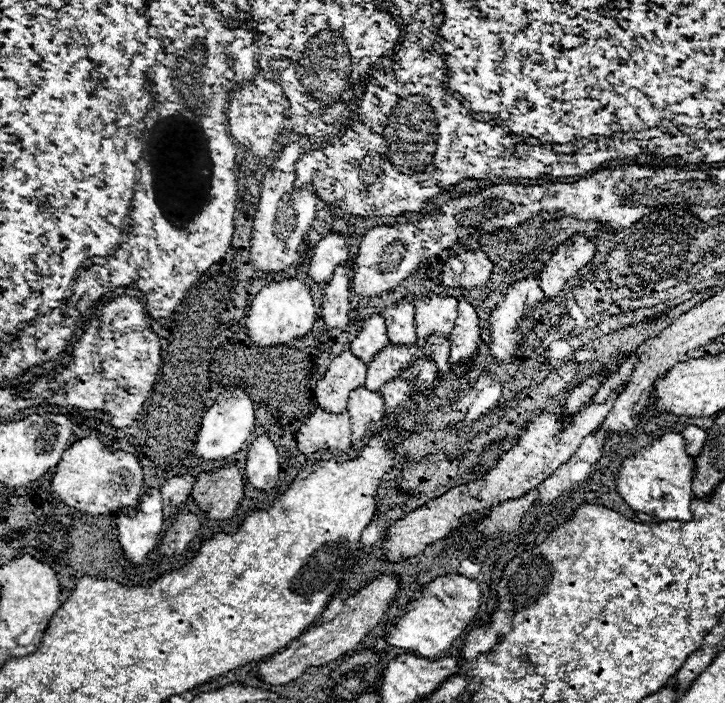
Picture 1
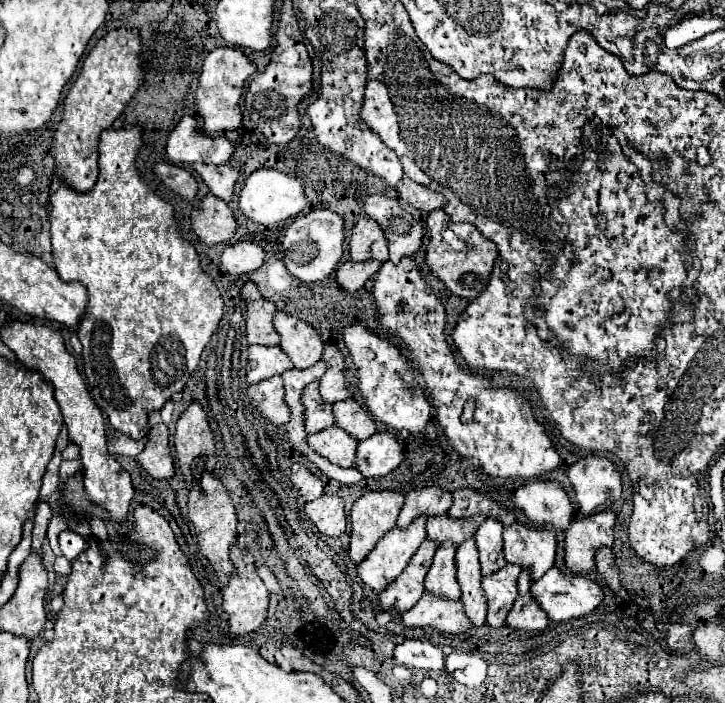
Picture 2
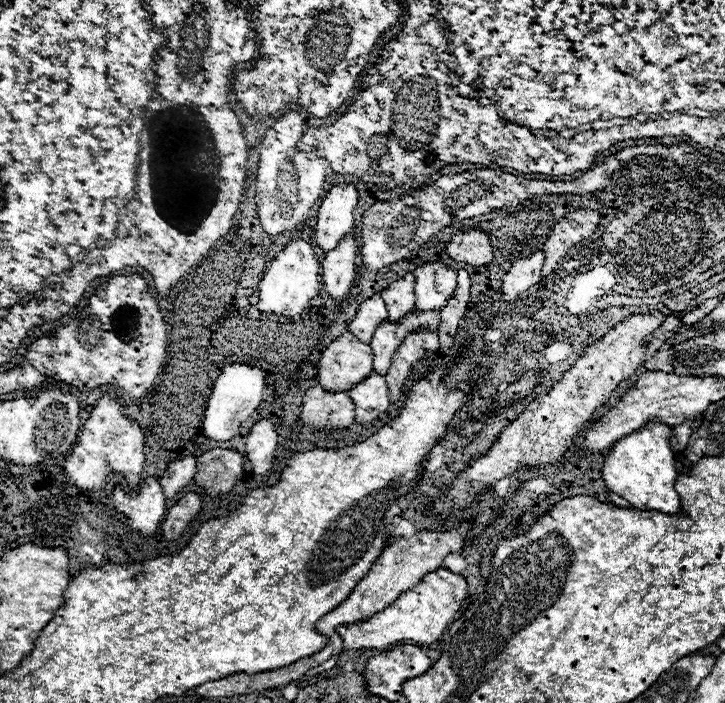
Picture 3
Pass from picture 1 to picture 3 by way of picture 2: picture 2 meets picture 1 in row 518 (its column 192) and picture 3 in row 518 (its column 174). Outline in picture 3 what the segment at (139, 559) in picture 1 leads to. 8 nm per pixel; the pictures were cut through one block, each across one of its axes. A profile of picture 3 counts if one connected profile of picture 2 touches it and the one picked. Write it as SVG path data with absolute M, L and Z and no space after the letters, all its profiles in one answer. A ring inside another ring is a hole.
M146 478L136 494L128 494L118 484L112 494L112 500L116 510L128 518L130 528L142 538L156 534L160 522L168 512L162 486L156 478Z

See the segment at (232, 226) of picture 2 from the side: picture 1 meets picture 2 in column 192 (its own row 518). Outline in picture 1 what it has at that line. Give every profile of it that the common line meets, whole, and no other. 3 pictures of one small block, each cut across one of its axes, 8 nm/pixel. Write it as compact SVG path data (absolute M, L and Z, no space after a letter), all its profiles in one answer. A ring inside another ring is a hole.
M222 466L214 472L202 472L196 478L192 498L212 520L228 520L236 514L244 496L244 476L236 466Z

